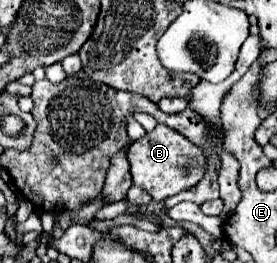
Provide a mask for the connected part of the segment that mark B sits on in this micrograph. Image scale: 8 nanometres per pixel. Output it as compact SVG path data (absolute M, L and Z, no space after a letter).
M157 124L153 132L135 140L127 152L127 160L131 164L133 184L147 190L155 202L163 202L167 196L175 196L195 186L203 178L207 164L205 152L197 144L163 124Z

